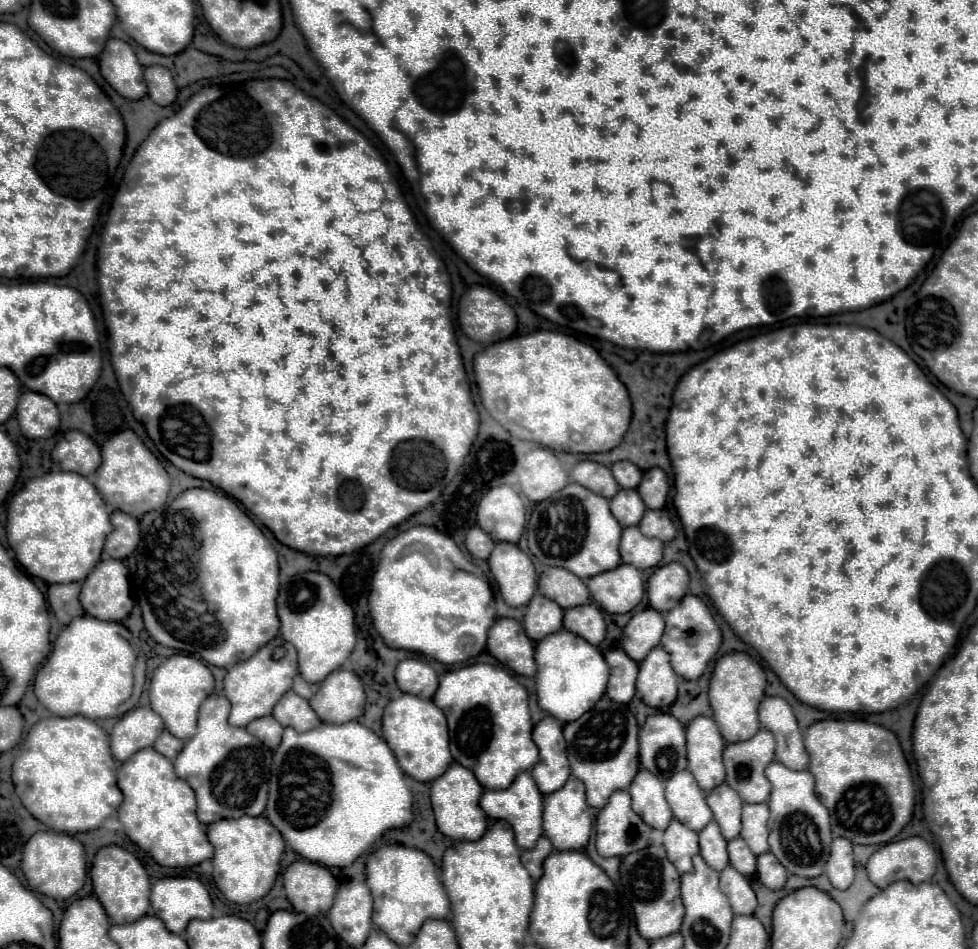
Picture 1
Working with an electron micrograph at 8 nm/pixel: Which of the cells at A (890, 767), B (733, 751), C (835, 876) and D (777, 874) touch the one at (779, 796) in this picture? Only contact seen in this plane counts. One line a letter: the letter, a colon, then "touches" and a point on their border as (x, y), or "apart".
A: touches (821, 802)
B: touches (768, 780)
C: touches (828, 854)
D: touches (779, 861)

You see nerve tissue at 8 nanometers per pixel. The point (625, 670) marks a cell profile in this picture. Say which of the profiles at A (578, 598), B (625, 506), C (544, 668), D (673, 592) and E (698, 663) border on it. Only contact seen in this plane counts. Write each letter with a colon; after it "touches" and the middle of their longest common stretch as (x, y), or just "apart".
A: apart
B: apart
C: touches (605, 687)
D: apart
E: apart

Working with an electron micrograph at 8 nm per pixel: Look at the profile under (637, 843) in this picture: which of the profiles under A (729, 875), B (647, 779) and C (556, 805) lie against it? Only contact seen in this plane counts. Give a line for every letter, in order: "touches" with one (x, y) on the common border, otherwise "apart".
A: apart
B: touches (638, 814)
C: touches (593, 820)

